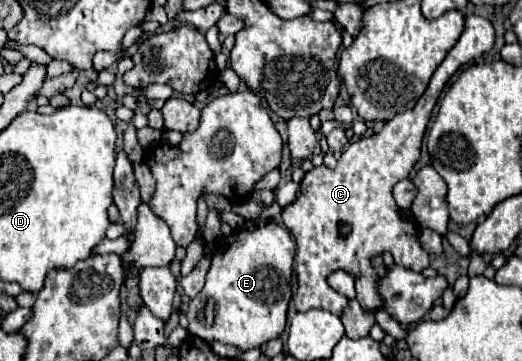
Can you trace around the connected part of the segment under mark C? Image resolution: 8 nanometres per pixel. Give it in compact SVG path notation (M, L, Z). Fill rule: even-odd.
M468 16L462 36L456 46L448 52L444 62L436 68L424 96L418 104L394 116L384 124L382 132L360 138L350 144L350 148L340 156L338 166L334 170L320 166L308 172L300 184L300 196L286 208L282 208L282 220L286 228L292 232L296 240L296 274L298 274L298 294L294 298L294 306L298 312L306 312L310 308L330 310L334 314L342 314L348 298L332 290L326 282L326 276L338 268L354 272L358 276L358 300L364 310L378 310L382 300L376 292L376 270L370 264L370 258L382 252L392 252L394 262L416 272L428 268L428 254L416 242L420 228L416 222L404 218L392 198L392 186L406 178L420 156L422 136L426 132L426 124L430 120L432 108L444 90L450 76L470 62L472 58L488 52L494 46L494 26L490 20L482 16ZM348 224L350 232L346 236L340 234L338 226Z

